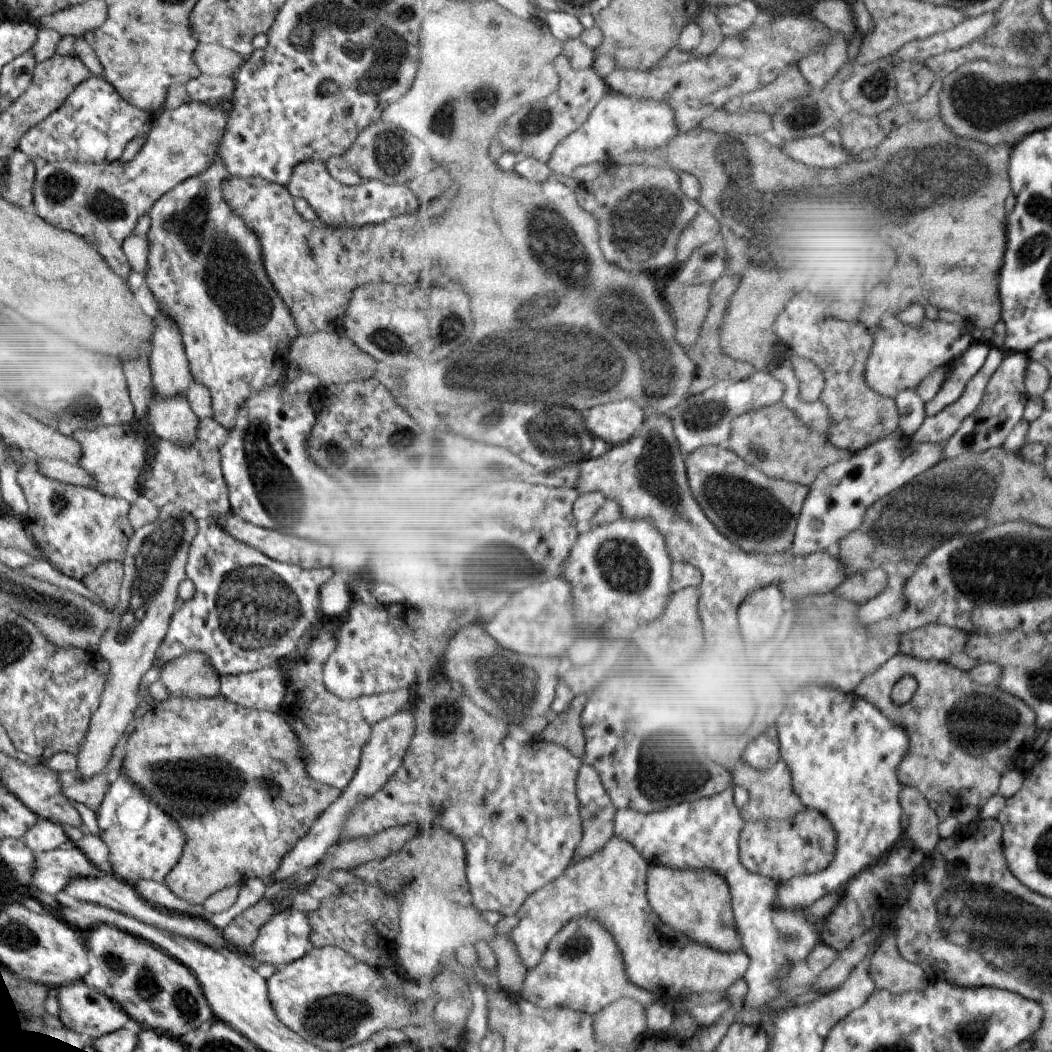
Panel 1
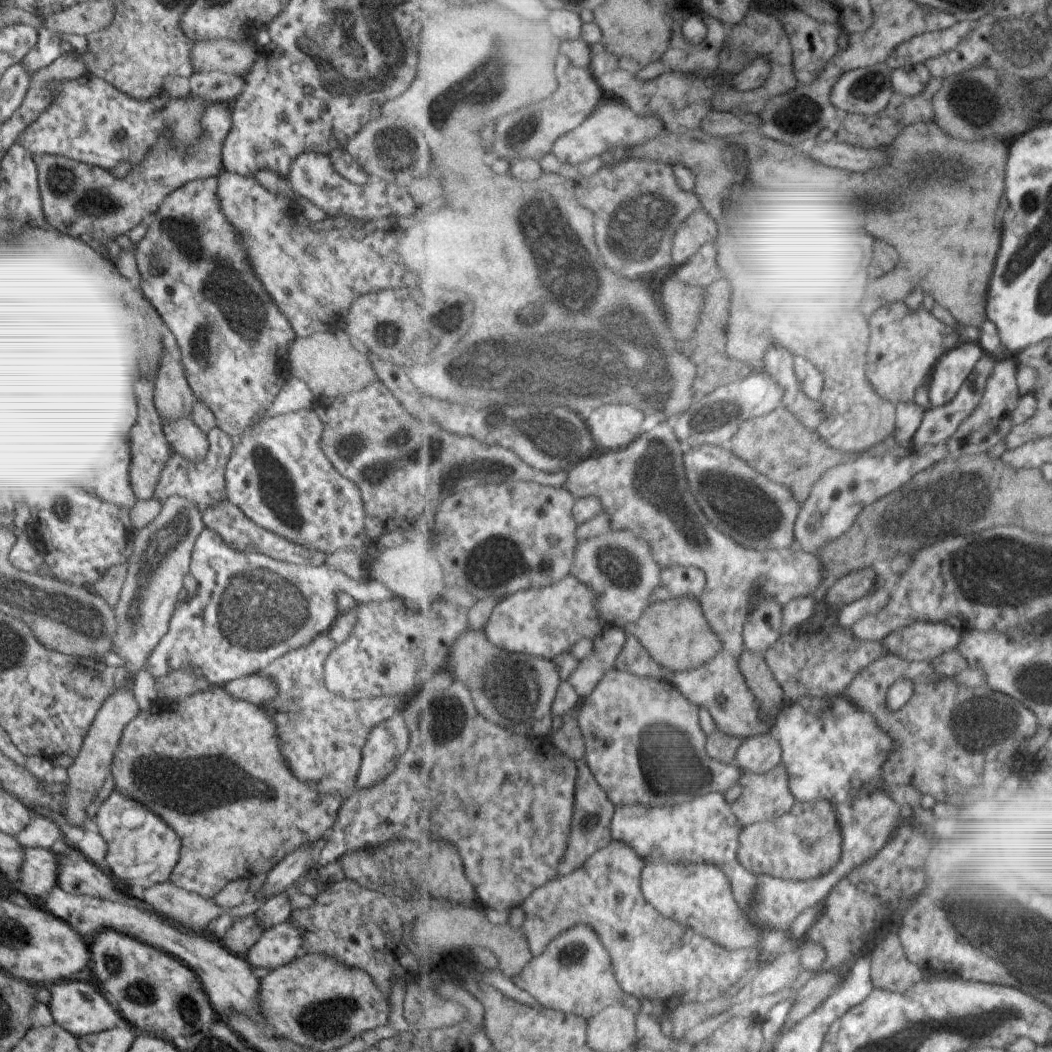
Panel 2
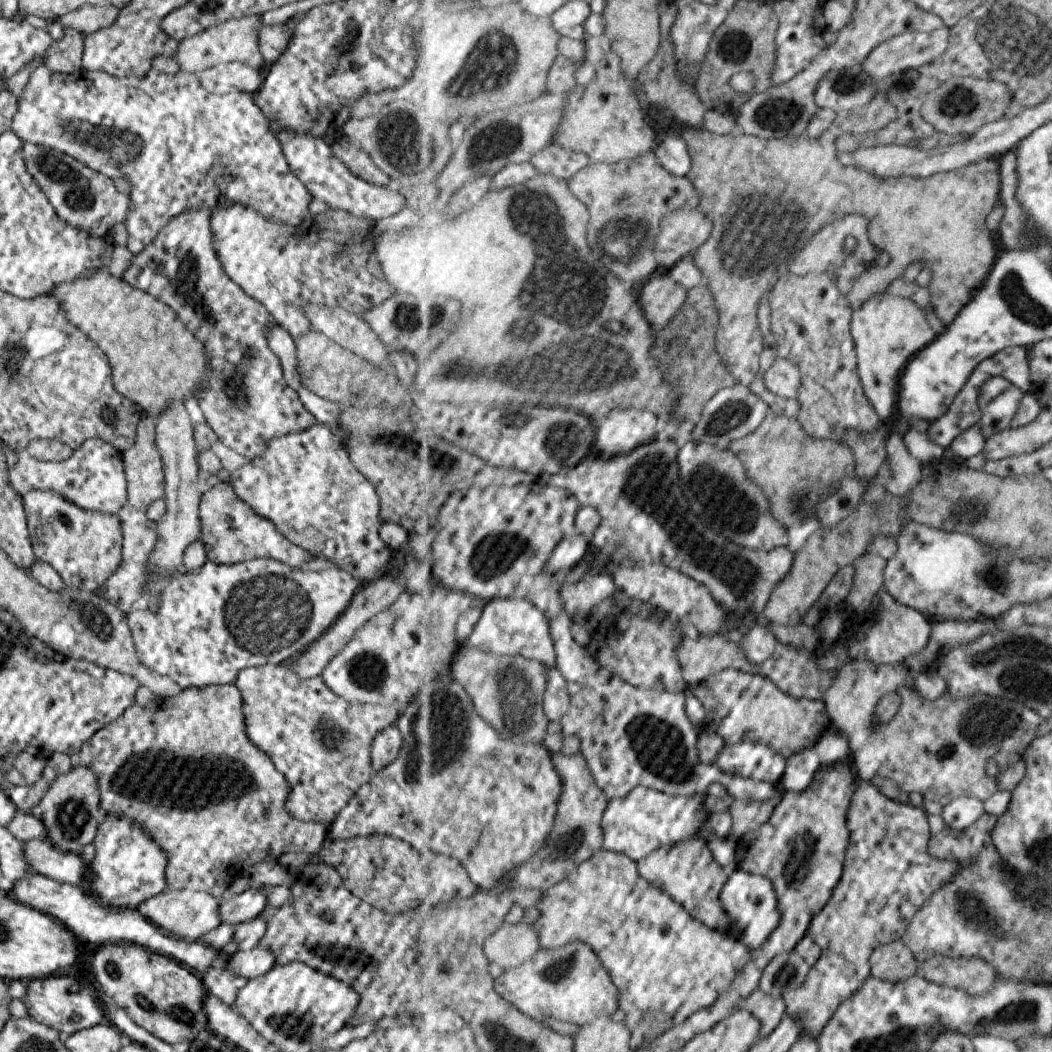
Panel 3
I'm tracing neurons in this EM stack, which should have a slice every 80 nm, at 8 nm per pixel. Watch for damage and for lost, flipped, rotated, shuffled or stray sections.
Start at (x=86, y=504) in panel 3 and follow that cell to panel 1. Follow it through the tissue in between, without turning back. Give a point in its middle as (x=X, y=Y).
(x=114, y=454)

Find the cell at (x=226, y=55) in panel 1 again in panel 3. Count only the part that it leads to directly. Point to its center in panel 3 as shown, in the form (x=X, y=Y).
(x=236, y=39)

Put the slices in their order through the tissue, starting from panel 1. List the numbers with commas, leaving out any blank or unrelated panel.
1, 2, 3

